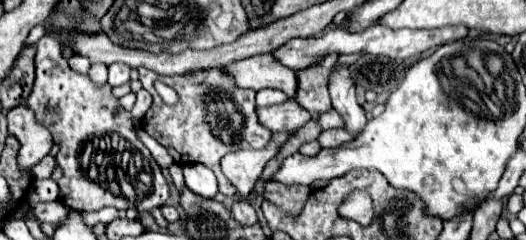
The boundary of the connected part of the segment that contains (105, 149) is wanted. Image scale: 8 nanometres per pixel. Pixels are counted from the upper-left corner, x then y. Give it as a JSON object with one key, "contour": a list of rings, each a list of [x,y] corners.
{"contour":[[[42,37],[36,43],[36,81],[34,89],[28,97],[28,107],[32,107],[36,121],[44,123],[52,133],[54,145],[60,147],[56,159],[64,171],[62,179],[58,181],[60,187],[60,201],[70,209],[84,209],[84,211],[98,211],[102,207],[118,207],[128,209],[134,207],[138,211],[150,211],[160,207],[168,199],[168,183],[152,159],[150,151],[134,133],[132,115],[124,111],[118,99],[112,95],[112,87],[96,85],[88,79],[88,75],[80,75],[72,71],[62,57],[62,47],[52,37]]]}

